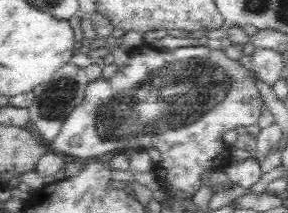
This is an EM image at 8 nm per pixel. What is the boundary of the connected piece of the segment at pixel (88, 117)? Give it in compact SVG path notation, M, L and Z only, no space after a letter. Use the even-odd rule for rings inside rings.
M143 46L139 54L129 57L128 61L118 68L115 76L110 79L101 76L87 85L83 101L67 116L61 131L55 140L49 144L49 148L61 156L71 156L77 160L88 161L95 160L96 157L109 154L115 150L123 150L123 148L137 148L137 150L143 148L143 151L145 151L149 147L155 147L161 153L161 163L156 166L155 173L162 190L172 188L172 190L178 190L192 197L203 183L201 176L204 177L206 172L211 172L212 170L223 171L230 162L230 152L227 144L223 141L223 135L239 126L257 125L263 108L264 103L260 96L258 85L254 80L254 75L242 65L240 60L232 60L222 50L210 49L208 46L187 46L170 51L161 51L153 47Z

